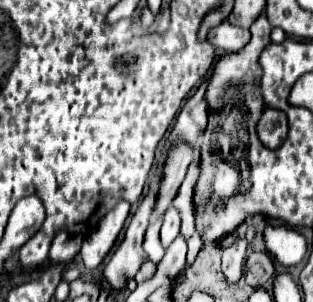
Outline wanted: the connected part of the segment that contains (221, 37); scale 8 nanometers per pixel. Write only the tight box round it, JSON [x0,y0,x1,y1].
[207,22,251,52]

